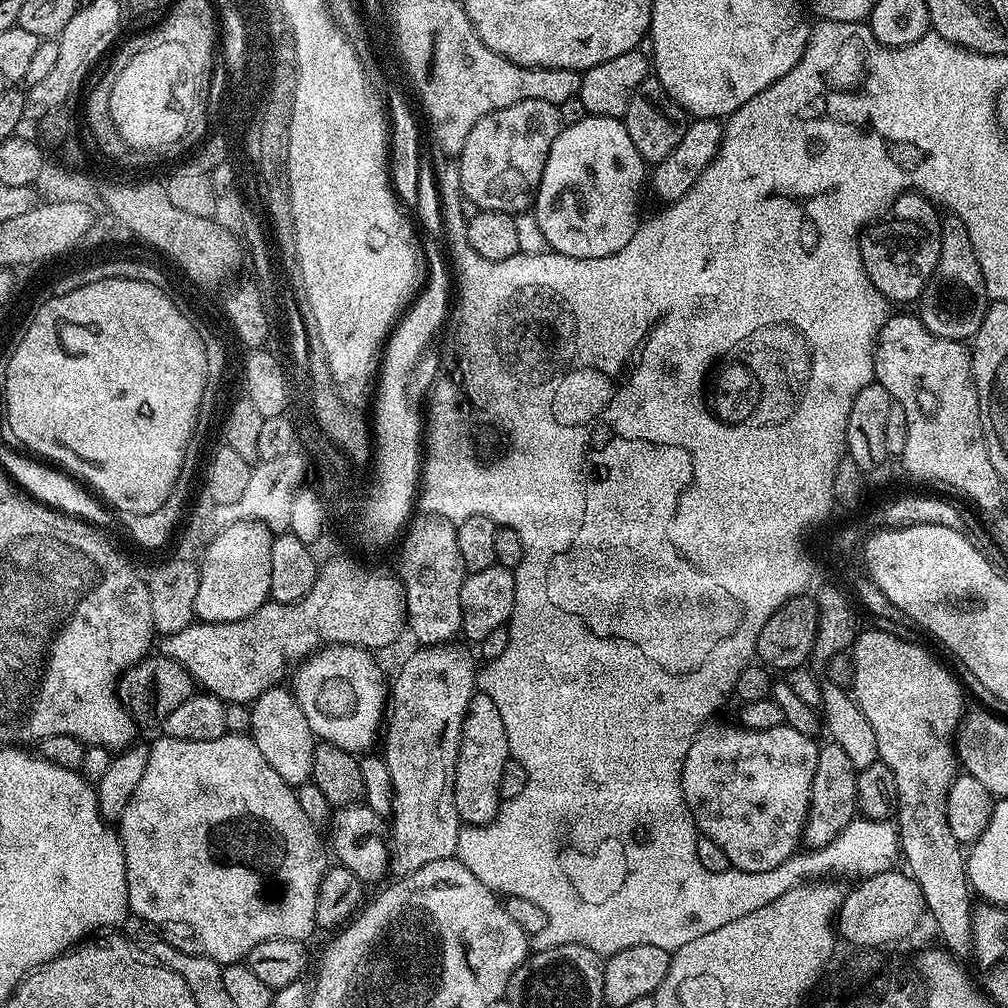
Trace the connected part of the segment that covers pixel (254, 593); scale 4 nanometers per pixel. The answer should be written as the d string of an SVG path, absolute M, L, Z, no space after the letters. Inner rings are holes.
M251 520L226 523L218 538L206 544L199 561L200 585L194 602L195 619L205 624L245 620L270 600L270 550L273 533Z

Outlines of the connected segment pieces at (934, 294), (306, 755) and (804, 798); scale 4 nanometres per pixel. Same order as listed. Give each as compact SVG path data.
M945 215L940 221L940 258L936 273L918 301L920 321L932 334L938 334L938 338L968 342L982 326L989 303L982 270L970 242L970 230L966 230L962 218Z
M284 686L266 690L251 705L252 741L262 750L262 758L274 766L278 778L287 784L299 786L309 783L314 766L314 750L318 740L312 735L310 722L306 722L306 714L302 714L302 706L298 706L295 695Z
M743 726L736 728L712 728L705 727L694 738L690 750L686 754L686 762L682 766L680 781L682 782L682 794L692 811L692 817L696 823L699 835L706 838L714 838L722 850L726 850L726 858L731 867L739 872L761 872L762 870L774 870L774 866L782 866L786 858L790 858L801 847L804 838L804 823L808 820L808 811L812 801L812 787L814 786L814 770L818 770L818 754L821 750L819 743L813 737L806 734L798 734L798 730L787 726L771 728L770 730L754 730Z

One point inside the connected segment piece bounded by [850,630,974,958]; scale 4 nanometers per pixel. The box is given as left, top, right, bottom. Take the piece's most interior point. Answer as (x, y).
(915, 705)

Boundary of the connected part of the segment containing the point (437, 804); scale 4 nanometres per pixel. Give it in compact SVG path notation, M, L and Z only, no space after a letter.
M424 646L416 652L400 668L400 673L396 676L396 681L391 681L390 695L386 700L386 723L382 728L382 740L384 736L384 749L382 755L386 762L386 770L390 770L390 782L392 783L392 810L390 813L390 835L388 838L388 863L393 877L399 878L408 876L414 870L422 870L422 866L427 866L430 862L439 860L451 860L455 857L458 846L458 834L462 827L462 821L458 810L454 806L454 774L458 766L458 750L460 749L460 739L462 738L462 722L468 709L468 703L473 692L478 688L478 672L472 669L472 660L464 652L452 648L456 646Z

